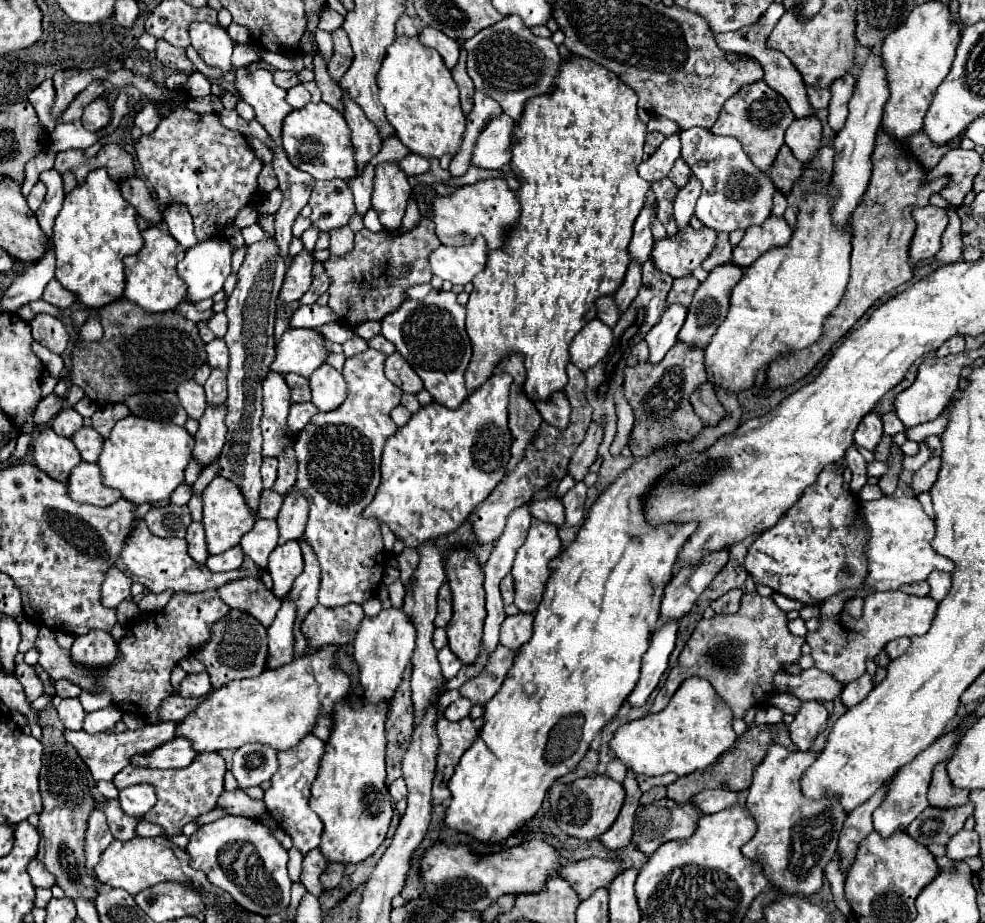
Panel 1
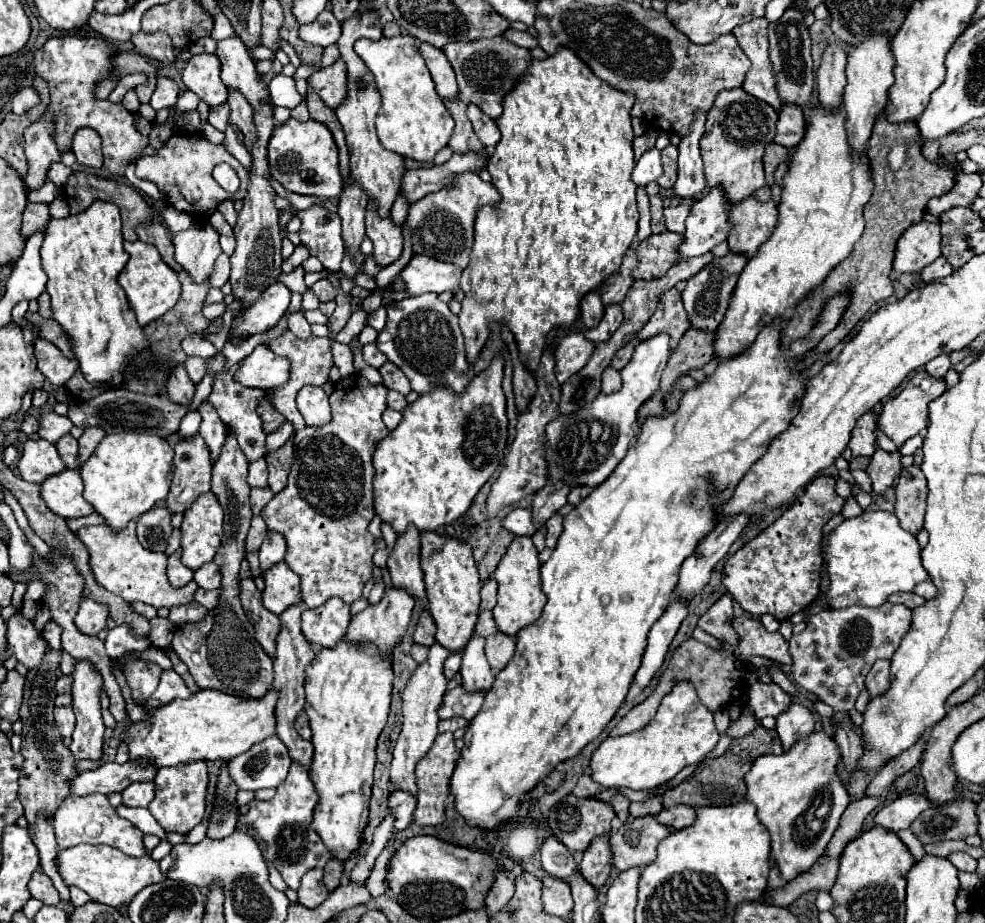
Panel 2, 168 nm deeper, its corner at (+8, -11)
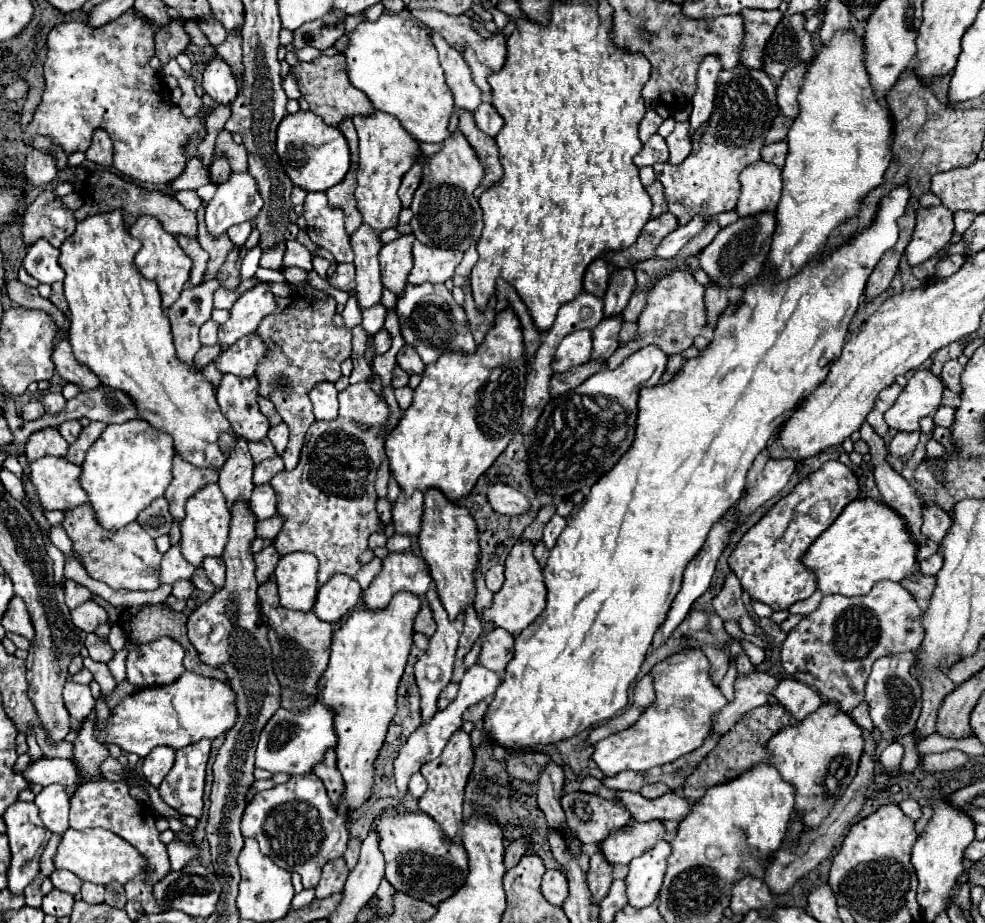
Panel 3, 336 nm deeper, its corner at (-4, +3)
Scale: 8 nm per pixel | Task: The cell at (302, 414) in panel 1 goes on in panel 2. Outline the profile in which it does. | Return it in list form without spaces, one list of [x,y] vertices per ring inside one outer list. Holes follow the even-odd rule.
[[[284,422],[278,430],[274,430],[272,434],[268,434],[268,438],[266,438],[266,450],[268,452],[278,450],[290,438],[290,434],[292,434],[292,424],[288,426],[288,422]]]

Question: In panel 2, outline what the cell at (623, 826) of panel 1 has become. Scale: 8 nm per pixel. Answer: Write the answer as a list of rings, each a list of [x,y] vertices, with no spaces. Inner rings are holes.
[[[600,836],[582,854],[580,872],[594,886],[594,890],[600,890],[608,882],[610,870],[612,870],[612,854],[610,854],[608,836]]]

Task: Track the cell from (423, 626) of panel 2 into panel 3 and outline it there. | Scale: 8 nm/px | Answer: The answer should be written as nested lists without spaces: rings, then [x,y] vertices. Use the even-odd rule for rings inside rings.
[[[424,604],[420,608],[416,620],[414,620],[414,632],[422,632],[422,634],[426,634],[430,638],[434,634],[434,630],[436,630],[436,622],[434,622],[432,610],[430,610],[428,604]]]

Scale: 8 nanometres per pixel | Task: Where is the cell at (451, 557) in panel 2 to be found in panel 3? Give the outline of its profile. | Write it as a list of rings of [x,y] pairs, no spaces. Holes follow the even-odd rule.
[[[432,488],[432,492],[424,494],[424,516],[422,516],[422,532],[418,536],[418,544],[420,544],[422,558],[426,560],[426,564],[430,568],[430,576],[436,584],[436,592],[440,596],[440,602],[448,612],[448,618],[456,620],[458,614],[464,614],[466,608],[470,604],[474,604],[474,598],[476,598],[474,570],[480,564],[480,544],[478,544],[476,522],[466,508],[452,504],[450,500],[446,500],[446,496],[442,492],[436,492],[436,488]]]

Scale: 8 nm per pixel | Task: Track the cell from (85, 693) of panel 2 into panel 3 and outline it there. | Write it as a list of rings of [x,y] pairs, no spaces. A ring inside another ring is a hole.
[[[90,716],[88,720],[84,720],[78,738],[74,740],[74,760],[84,766],[84,772],[88,772],[88,776],[92,776],[92,780],[96,780],[96,772],[100,772],[100,764],[108,758],[108,748],[104,744],[100,744],[94,738],[94,726],[96,726],[96,718]]]

